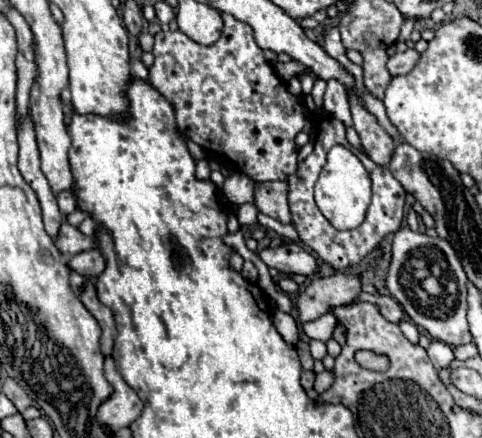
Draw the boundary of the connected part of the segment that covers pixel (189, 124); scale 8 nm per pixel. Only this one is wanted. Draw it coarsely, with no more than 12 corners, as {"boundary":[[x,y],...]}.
{"boundary":[[252,28],[154,36],[178,128],[256,182],[298,168],[308,110]]}

